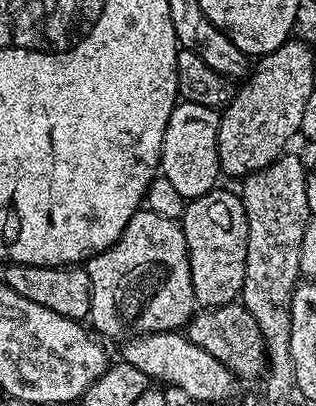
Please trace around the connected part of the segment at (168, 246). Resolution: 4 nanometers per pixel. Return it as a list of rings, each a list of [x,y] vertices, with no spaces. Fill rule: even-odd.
[[[146,207],[137,209],[130,223],[126,223],[122,235],[109,249],[88,258],[86,268],[90,275],[88,317],[92,321],[91,328],[96,328],[95,332],[101,338],[113,337],[117,343],[123,343],[130,337],[180,331],[191,321],[192,314],[197,312],[190,259],[181,226],[170,219],[162,219],[162,215],[154,215],[154,211]]]

